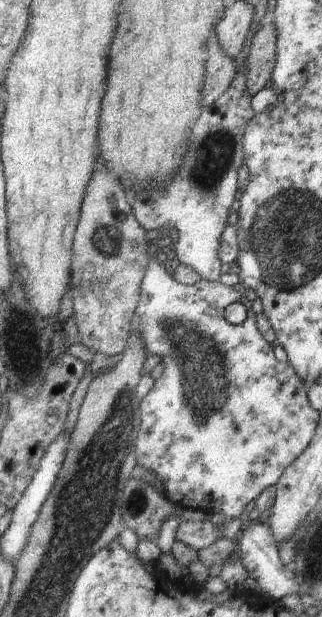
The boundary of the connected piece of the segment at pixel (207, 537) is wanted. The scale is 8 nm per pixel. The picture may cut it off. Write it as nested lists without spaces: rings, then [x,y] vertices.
[[[209,520],[198,523],[181,521],[176,529],[176,541],[182,542],[196,551],[206,549],[208,545],[212,545],[222,538],[224,535]]]

